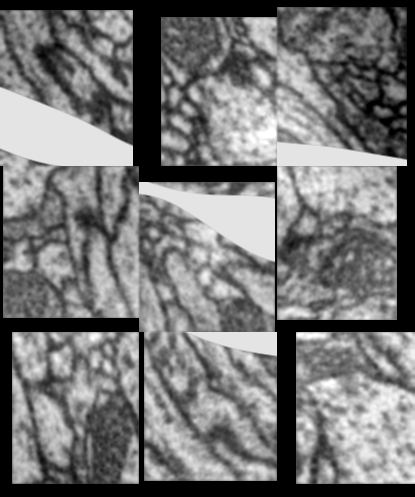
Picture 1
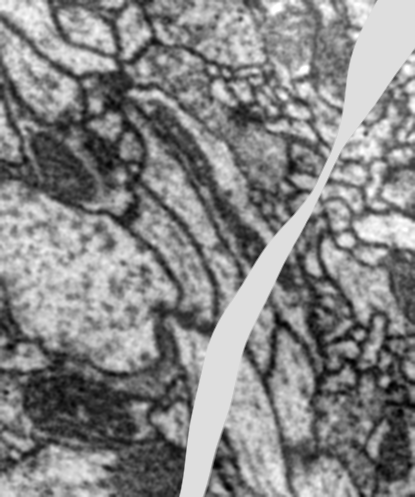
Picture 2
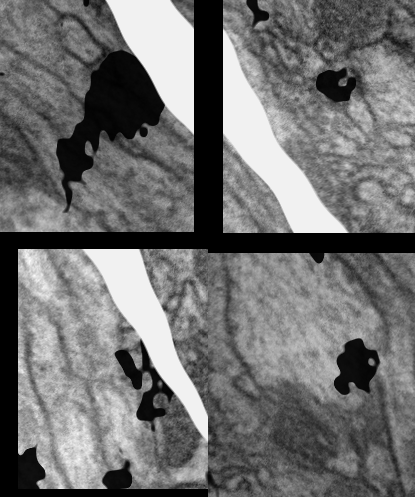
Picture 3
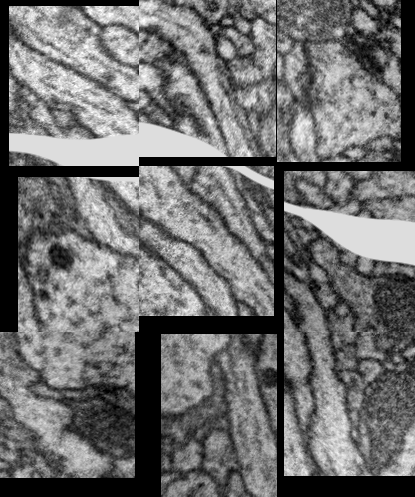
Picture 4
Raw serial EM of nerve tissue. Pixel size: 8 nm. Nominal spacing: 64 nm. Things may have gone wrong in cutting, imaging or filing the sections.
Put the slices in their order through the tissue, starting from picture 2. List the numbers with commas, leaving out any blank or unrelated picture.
2, 1, 3, 4

